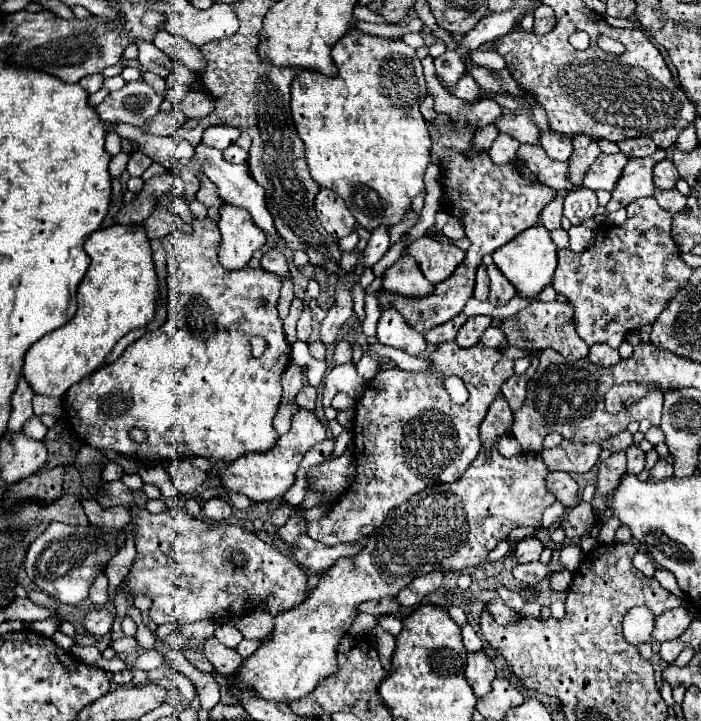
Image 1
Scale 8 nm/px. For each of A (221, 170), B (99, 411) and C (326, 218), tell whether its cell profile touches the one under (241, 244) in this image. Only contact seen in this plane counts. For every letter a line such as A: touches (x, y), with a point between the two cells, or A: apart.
A: touches (249, 214)
B: touches (218, 254)
C: apart

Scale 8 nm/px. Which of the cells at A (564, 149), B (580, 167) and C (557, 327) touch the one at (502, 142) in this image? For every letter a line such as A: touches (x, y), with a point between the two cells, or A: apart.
A: apart
B: apart
C: apart

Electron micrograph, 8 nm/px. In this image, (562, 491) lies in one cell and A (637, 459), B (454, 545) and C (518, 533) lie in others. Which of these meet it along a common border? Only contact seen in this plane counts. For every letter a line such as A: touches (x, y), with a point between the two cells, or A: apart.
A: apart
B: touches (548, 488)
C: apart

